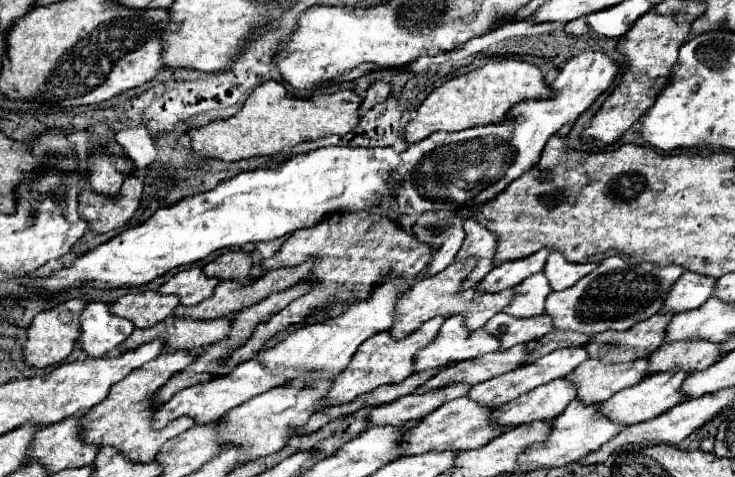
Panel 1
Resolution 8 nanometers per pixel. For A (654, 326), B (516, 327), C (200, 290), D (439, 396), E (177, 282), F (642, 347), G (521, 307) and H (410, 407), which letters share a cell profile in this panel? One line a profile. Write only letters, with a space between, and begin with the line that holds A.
A F
B
C E
D H
G

